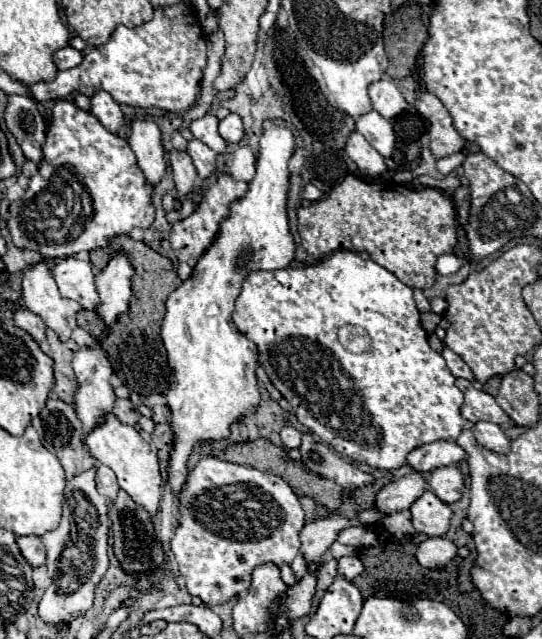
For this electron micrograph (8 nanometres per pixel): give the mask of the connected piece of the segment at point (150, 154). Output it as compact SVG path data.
M135 119L131 123L131 135L127 141L147 181L153 185L159 183L165 173L165 149L161 143L159 125L149 119Z

